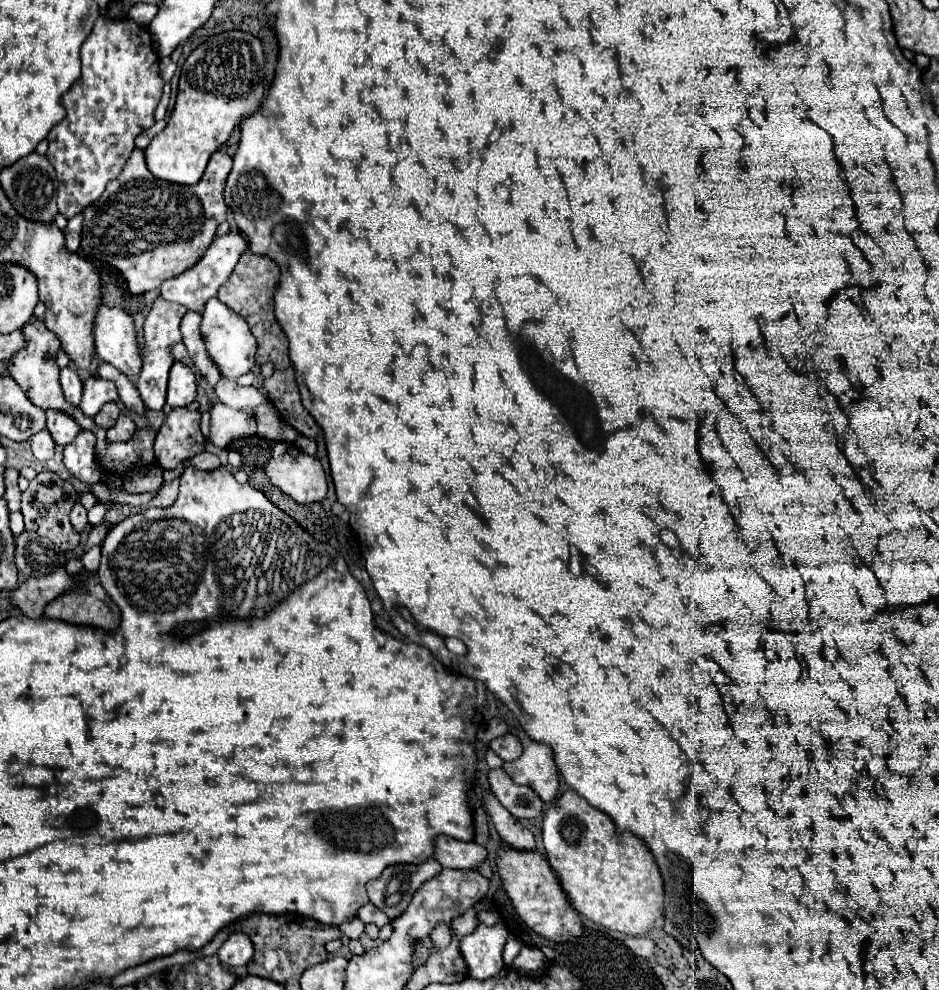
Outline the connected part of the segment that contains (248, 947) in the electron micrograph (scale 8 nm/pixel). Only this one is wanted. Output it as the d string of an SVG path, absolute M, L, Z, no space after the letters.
M233 932L217 952L219 960L229 966L245 966L253 956L253 942L245 932Z

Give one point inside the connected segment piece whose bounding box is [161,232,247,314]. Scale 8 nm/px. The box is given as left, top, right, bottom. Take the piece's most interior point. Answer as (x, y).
(195, 286)

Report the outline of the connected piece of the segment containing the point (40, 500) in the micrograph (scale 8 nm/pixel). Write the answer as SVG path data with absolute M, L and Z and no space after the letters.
M39 472L35 480L31 480L29 488L23 492L21 512L25 516L25 530L37 532L39 536L49 538L61 550L73 550L79 544L79 532L69 522L69 512L77 500L77 492L71 482L61 480L55 472Z

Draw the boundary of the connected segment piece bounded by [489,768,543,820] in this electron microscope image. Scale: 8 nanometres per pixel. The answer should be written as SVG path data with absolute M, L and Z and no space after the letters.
M503 768L489 770L489 784L491 792L517 820L531 820L543 812L543 800L529 786L515 784Z

